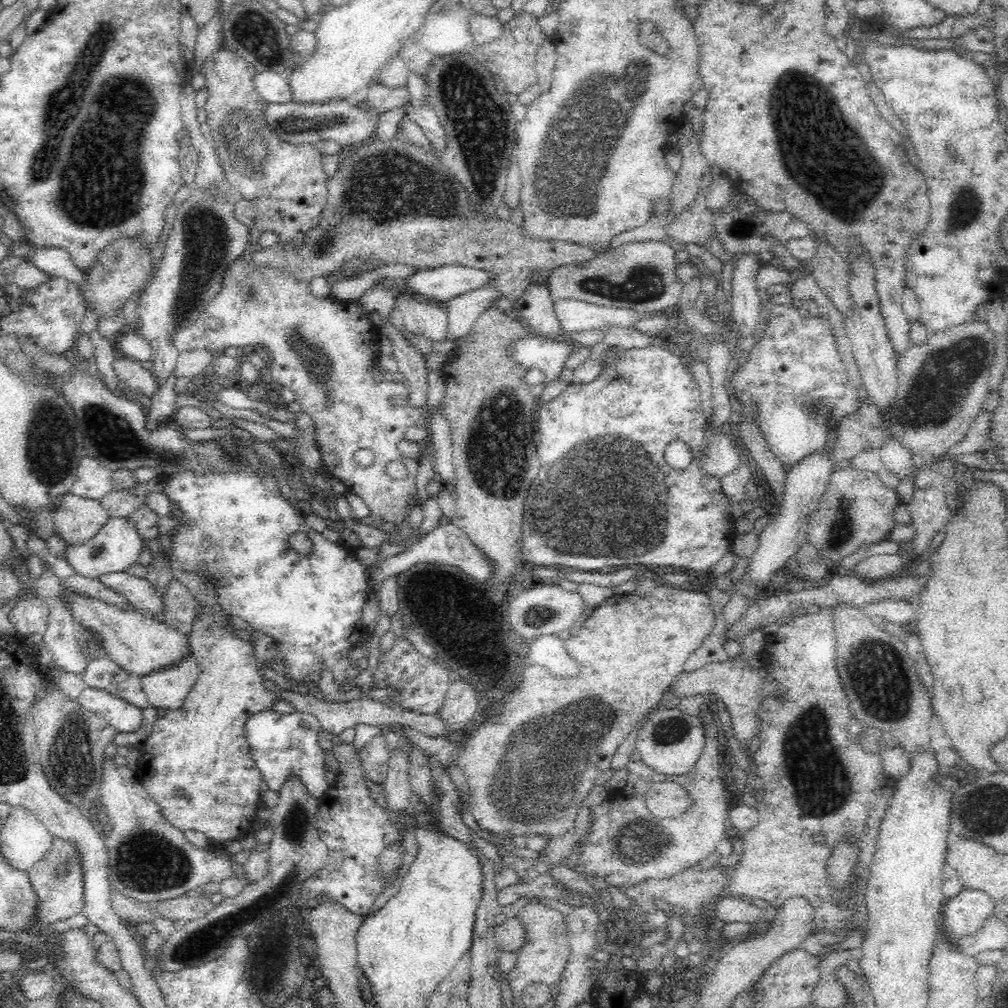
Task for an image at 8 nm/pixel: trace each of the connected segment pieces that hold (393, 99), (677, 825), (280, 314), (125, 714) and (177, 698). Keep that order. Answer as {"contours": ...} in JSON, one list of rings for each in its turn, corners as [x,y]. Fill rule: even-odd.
{"contours":[[[[376,82],[376,84],[364,89],[363,97],[360,102],[371,106],[371,108],[375,108],[375,111],[381,115],[393,108],[402,107],[409,101],[409,98],[410,95],[407,86],[388,88]]],[[[707,703],[701,706],[698,714],[704,723],[704,750],[694,766],[694,770],[682,776],[674,776],[672,781],[682,785],[688,795],[690,795],[691,806],[686,813],[676,819],[658,819],[652,816],[645,804],[645,791],[654,784],[667,779],[665,775],[646,766],[642,761],[631,761],[627,764],[629,777],[626,784],[618,790],[610,791],[610,796],[604,802],[600,802],[591,809],[591,832],[584,834],[586,842],[582,845],[576,844],[573,852],[565,857],[560,864],[575,868],[578,873],[586,878],[590,875],[600,880],[606,881],[608,886],[619,888],[621,891],[626,886],[642,886],[648,880],[664,880],[670,878],[670,874],[682,874],[684,869],[696,865],[705,860],[709,855],[716,851],[716,847],[721,840],[730,833],[728,818],[728,803],[724,795],[724,787],[720,779],[720,762],[718,762],[718,740],[716,740],[716,714],[711,713]]],[[[242,257],[226,267],[221,283],[218,294],[210,300],[194,325],[178,330],[172,336],[172,345],[179,353],[191,349],[208,349],[212,353],[222,353],[229,347],[249,345],[266,349],[270,353],[267,381],[274,387],[287,387],[294,391],[295,402],[300,404],[302,412],[313,421],[315,442],[326,473],[332,475],[332,478],[340,479],[348,491],[360,496],[370,509],[370,516],[398,525],[404,522],[406,504],[410,496],[416,494],[419,462],[402,455],[398,451],[398,443],[405,440],[404,434],[409,426],[418,424],[426,429],[429,418],[423,408],[410,405],[397,407],[392,404],[395,396],[393,381],[378,384],[373,380],[371,369],[381,355],[378,346],[379,330],[370,321],[369,312],[356,301],[336,300],[328,296],[316,297],[310,291],[310,282],[298,281],[292,274],[272,267],[258,267],[253,262],[246,263]],[[327,399],[332,402],[330,408],[326,407]],[[360,448],[368,448],[374,454],[374,463],[367,468],[357,466],[354,462],[354,452]],[[394,460],[406,465],[408,475],[404,480],[395,480],[388,476],[386,468]]],[[[85,687],[77,701],[84,710],[101,716],[118,732],[134,732],[143,723],[143,709],[118,698],[110,692]]],[[[194,655],[165,669],[141,677],[141,685],[148,699],[148,706],[176,710],[182,706],[194,682],[198,680],[200,665]]]]}

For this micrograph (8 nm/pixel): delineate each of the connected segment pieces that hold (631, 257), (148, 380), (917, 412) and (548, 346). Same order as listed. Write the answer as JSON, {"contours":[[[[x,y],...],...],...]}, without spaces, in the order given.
{"contours":[[[[662,241],[627,242],[610,253],[597,254],[588,262],[553,268],[546,272],[544,283],[553,301],[570,298],[641,313],[673,310],[683,291],[676,276],[677,265],[674,249]]],[[[120,352],[116,353],[112,367],[118,381],[129,391],[129,394],[151,398],[159,390],[159,384],[150,369],[146,370],[140,362],[123,356]]],[[[978,318],[930,335],[924,344],[912,345],[904,355],[897,358],[898,386],[893,406],[882,413],[870,398],[859,402],[861,406],[855,414],[842,418],[837,424],[838,434],[831,450],[833,462],[850,460],[863,450],[880,450],[890,437],[896,437],[914,455],[926,453],[931,458],[944,457],[951,446],[966,436],[976,416],[983,411],[982,405],[989,392],[990,366],[995,360],[995,349],[995,335],[990,331],[987,321],[980,321]]],[[[535,335],[514,344],[514,361],[524,369],[539,369],[550,382],[560,376],[564,364],[577,346],[569,342],[567,337],[562,339],[546,339]]]]}

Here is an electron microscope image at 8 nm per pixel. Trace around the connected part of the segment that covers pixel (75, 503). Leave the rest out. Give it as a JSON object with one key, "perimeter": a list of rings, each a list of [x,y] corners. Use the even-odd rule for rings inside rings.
{"perimeter":[[[70,492],[63,494],[61,505],[53,511],[54,534],[59,534],[68,545],[83,545],[108,522],[109,514],[100,501],[84,498]]]}

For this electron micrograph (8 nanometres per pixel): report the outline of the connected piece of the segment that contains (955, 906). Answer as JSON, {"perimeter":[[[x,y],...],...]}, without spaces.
{"perimeter":[[[963,889],[958,896],[944,901],[941,926],[947,938],[957,940],[974,934],[993,914],[996,902],[980,890]]]}

